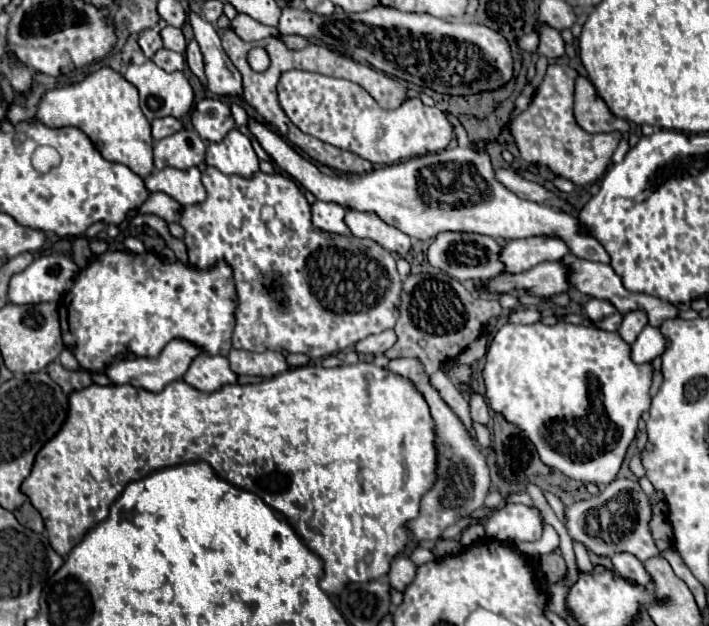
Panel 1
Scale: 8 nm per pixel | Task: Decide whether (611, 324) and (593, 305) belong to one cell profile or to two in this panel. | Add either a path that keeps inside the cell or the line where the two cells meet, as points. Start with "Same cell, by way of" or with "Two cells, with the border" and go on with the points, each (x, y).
Two cells, with the border (594, 323), (600, 322), (601, 320), (603, 320), (603, 318), (608, 318), (609, 316), (611, 316), (611, 314), (615, 314), (615, 312), (618, 311)

